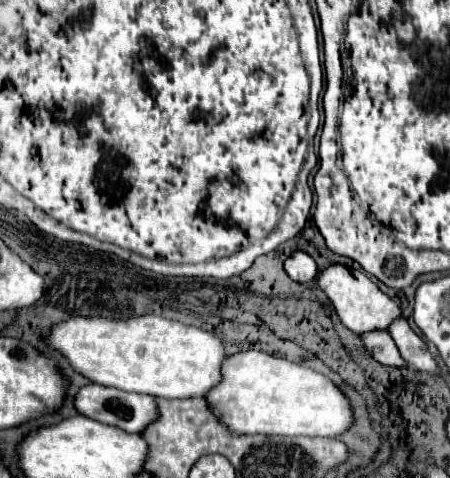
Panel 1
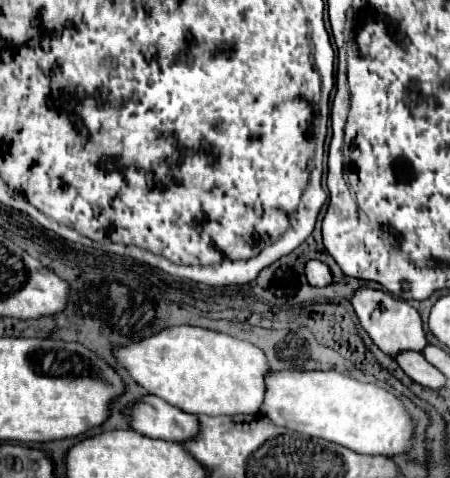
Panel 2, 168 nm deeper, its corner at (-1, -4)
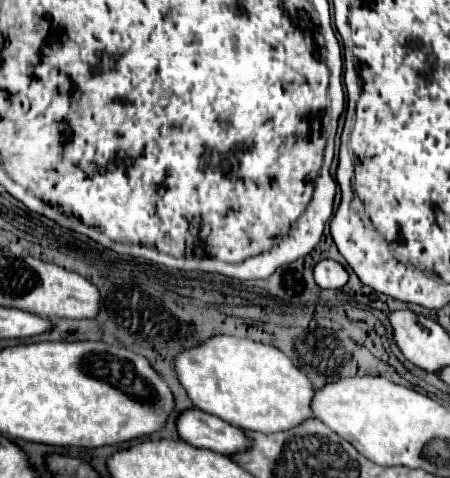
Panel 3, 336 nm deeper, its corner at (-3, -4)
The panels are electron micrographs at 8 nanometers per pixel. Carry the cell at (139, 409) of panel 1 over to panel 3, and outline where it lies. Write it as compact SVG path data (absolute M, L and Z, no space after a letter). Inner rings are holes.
M197 408L185 410L179 416L177 430L185 442L227 456L247 452L251 446L243 428L227 424L225 420Z

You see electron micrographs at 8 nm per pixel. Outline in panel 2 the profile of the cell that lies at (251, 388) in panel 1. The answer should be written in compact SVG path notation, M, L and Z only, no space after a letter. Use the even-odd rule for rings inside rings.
M337 370L269 372L269 376L265 376L265 404L261 404L259 414L273 420L279 428L293 428L303 436L329 440L359 454L395 456L411 446L413 424L397 396L375 384L353 380Z

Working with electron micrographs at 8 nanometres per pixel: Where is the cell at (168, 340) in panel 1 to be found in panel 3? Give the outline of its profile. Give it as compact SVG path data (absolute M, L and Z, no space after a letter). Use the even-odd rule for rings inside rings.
M213 336L205 344L181 352L175 358L175 368L195 408L239 428L273 434L315 418L311 412L315 386L309 376L275 346L249 338Z

